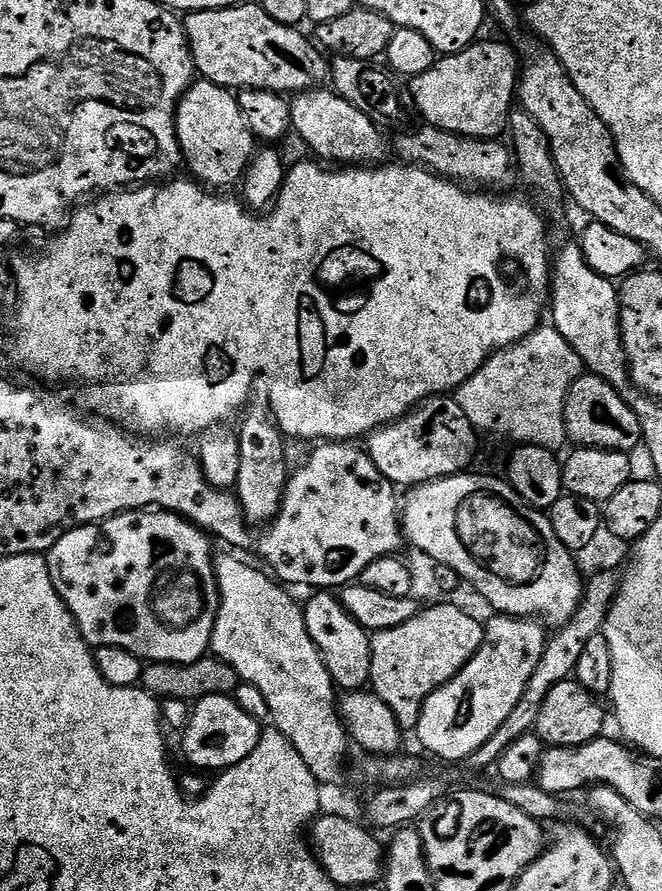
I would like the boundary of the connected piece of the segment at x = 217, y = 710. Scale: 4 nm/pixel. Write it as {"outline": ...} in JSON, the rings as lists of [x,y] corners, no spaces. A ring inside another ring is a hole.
{"outline":[[[207,696],[191,705],[188,725],[182,730],[184,756],[196,770],[232,768],[256,749],[262,735],[261,721],[250,718],[232,696]]]}

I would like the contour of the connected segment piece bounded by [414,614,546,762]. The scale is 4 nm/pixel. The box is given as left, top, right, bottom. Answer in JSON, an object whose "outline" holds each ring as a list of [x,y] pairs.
{"outline":[[[496,614],[492,621],[484,624],[484,641],[479,650],[466,662],[466,666],[453,680],[436,688],[424,699],[414,720],[414,733],[420,744],[428,752],[433,752],[440,760],[467,761],[474,750],[478,750],[489,738],[510,718],[514,706],[518,706],[518,698],[522,698],[522,690],[526,690],[526,682],[538,667],[538,658],[542,658],[546,643],[546,628],[543,623],[532,618],[517,618]]]}

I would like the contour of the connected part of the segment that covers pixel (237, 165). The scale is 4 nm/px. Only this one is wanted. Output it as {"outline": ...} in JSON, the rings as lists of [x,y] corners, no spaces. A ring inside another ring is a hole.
{"outline":[[[200,78],[184,93],[179,106],[176,107],[176,137],[180,143],[180,155],[183,163],[199,183],[212,190],[228,190],[231,184],[239,185],[244,178],[244,172],[252,160],[252,153],[258,147],[258,141],[253,136],[246,118],[242,118],[240,101],[229,89],[212,84]]]}

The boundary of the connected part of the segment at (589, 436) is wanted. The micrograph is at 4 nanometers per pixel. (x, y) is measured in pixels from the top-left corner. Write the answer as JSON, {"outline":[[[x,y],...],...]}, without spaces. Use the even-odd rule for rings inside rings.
{"outline":[[[581,374],[574,386],[570,386],[564,407],[564,425],[568,431],[568,440],[582,448],[605,448],[632,454],[636,447],[641,447],[644,438],[638,414],[626,406],[614,386],[591,374]]]}

